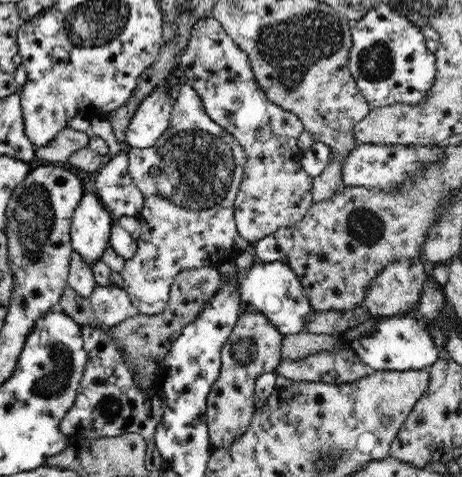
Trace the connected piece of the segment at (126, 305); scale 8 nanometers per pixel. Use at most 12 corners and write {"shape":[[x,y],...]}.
{"shape":[[97,287],[89,301],[95,319],[116,326],[139,313],[128,293]]}

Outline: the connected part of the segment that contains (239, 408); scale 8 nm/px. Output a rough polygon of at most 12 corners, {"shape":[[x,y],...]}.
{"shape":[[241,312],[220,351],[205,415],[211,452],[248,430],[258,378],[283,335]]}

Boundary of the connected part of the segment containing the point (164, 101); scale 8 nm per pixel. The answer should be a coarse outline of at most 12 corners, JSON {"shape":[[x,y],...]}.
{"shape":[[169,84],[144,98],[125,132],[125,147],[153,148],[172,114]]}

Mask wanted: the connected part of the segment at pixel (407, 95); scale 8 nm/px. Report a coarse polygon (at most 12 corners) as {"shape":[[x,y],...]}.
{"shape":[[377,5],[348,71],[372,109],[428,99],[437,64],[418,27]]}

